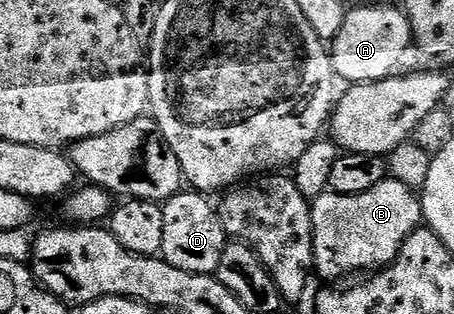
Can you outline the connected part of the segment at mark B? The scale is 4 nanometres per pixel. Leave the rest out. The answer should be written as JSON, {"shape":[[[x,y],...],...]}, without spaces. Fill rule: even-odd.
{"shape":[[[386,179],[371,191],[359,195],[343,195],[326,191],[312,198],[313,267],[316,276],[326,277],[326,282],[337,283],[348,273],[380,271],[392,264],[401,254],[406,239],[422,224],[421,198],[403,183]]]}

